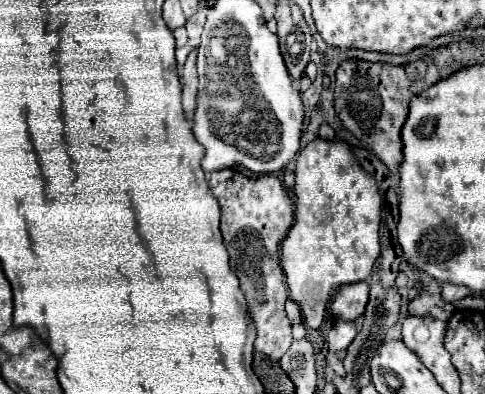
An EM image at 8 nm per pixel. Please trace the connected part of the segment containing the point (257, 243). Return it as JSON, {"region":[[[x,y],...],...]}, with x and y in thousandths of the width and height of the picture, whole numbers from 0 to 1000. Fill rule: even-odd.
{"region":[[[447,431],[431,442],[431,472],[456,523],[456,589],[464,629],[476,650],[497,736],[530,817],[526,888],[575,914],[600,878],[600,817],[588,797],[592,726],[575,670],[575,614],[604,569],[604,513],[571,447],[538,447],[518,457],[489,431]]]}

